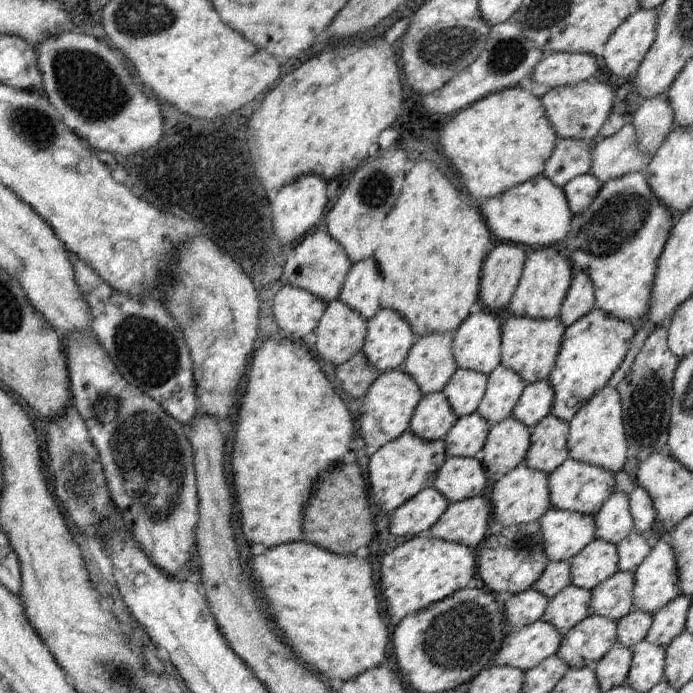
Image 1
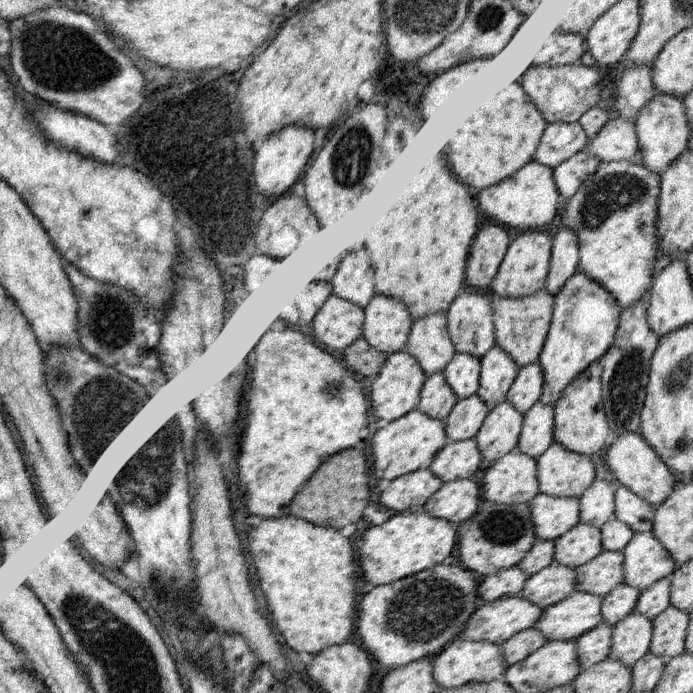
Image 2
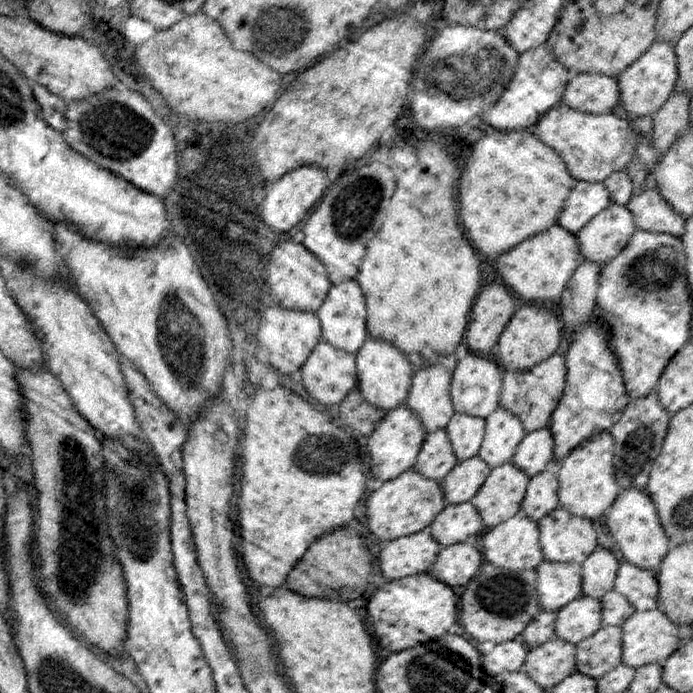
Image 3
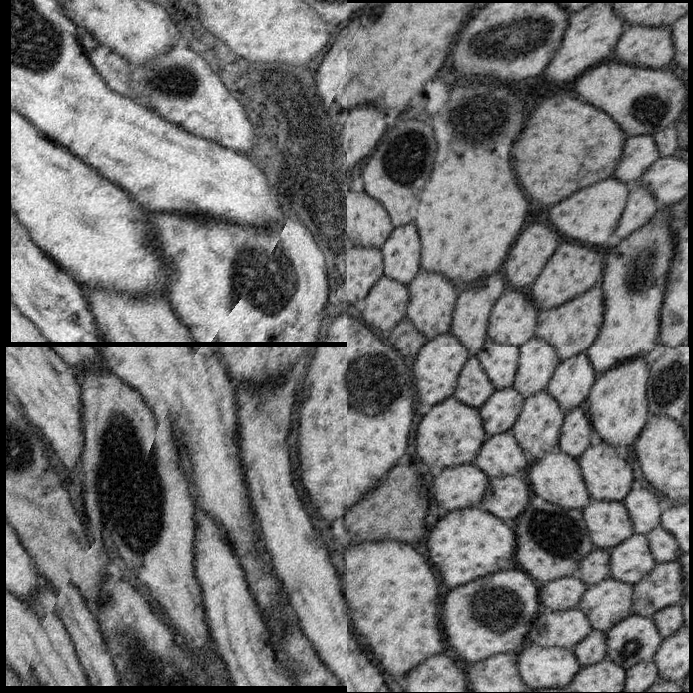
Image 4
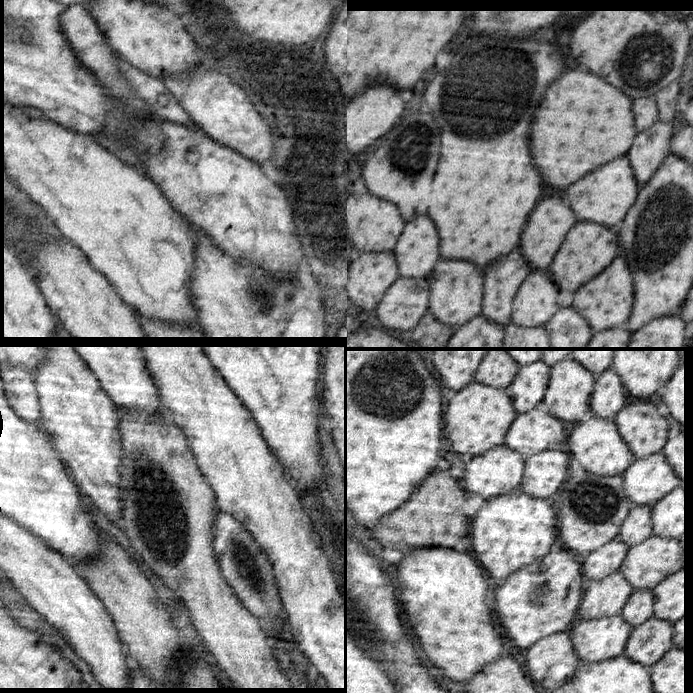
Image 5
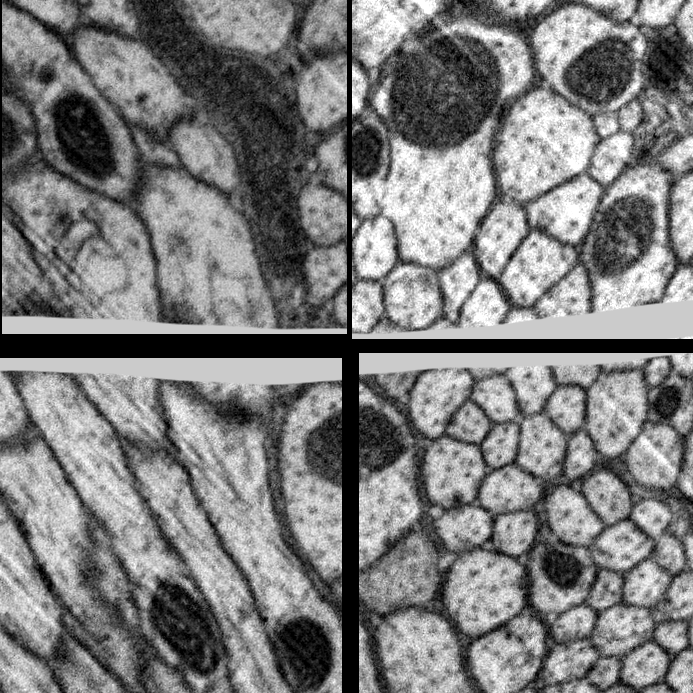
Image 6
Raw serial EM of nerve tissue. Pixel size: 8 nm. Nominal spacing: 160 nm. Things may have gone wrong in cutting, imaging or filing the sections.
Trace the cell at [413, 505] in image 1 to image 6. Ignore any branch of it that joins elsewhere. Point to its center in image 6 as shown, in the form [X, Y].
[461, 530]

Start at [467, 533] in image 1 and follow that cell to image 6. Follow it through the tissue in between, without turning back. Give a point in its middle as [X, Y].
[514, 533]

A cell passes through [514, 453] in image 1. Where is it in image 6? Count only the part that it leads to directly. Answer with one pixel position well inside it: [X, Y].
[542, 450]

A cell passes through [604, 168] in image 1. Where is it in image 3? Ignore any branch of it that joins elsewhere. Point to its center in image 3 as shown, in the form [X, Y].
[651, 213]

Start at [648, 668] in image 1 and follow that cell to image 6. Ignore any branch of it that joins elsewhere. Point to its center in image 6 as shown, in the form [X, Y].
[688, 674]

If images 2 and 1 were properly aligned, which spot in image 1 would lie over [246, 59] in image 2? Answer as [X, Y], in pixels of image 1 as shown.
[259, 96]

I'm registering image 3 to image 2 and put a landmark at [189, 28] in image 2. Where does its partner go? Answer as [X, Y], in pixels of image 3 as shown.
[205, 92]

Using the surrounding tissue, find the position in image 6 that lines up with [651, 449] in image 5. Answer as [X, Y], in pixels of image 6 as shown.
[617, 520]

